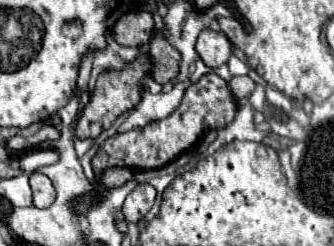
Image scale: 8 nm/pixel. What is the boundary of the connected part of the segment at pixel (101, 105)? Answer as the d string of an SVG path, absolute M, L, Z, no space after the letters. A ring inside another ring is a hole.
M140 55L138 63L122 69L122 71L108 71L102 73L96 81L96 89L92 91L92 97L88 101L88 105L84 107L84 111L78 117L76 123L76 137L78 139L96 139L104 129L108 129L116 117L132 107L136 107L136 101L140 101L140 81L144 77L144 73L150 71L150 63L148 63L148 55Z

